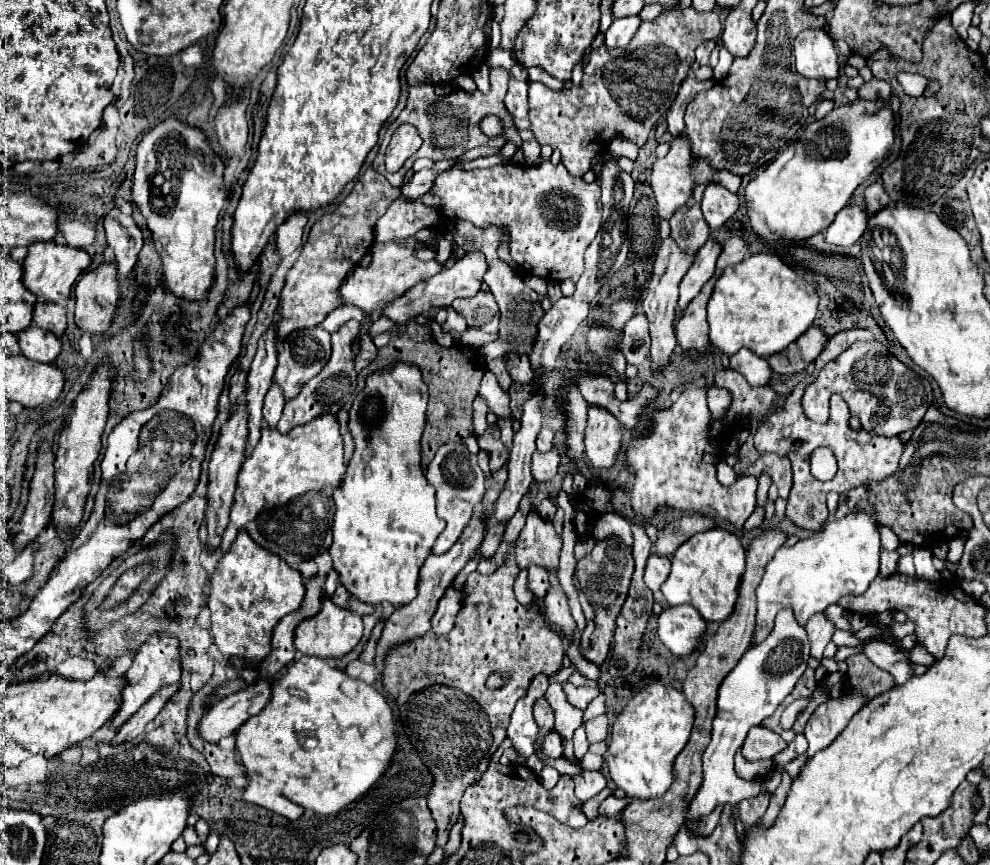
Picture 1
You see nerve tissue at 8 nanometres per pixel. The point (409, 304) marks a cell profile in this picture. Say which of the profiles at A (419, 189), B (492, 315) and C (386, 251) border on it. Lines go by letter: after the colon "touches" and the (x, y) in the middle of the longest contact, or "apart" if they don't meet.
A: apart
B: touches (461, 297)
C: touches (409, 289)

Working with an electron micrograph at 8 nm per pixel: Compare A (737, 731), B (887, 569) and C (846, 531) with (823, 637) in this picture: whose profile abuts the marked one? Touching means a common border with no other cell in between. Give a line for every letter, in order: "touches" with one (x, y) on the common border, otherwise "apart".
A: touches (810, 645)
B: apart
C: touches (813, 614)

